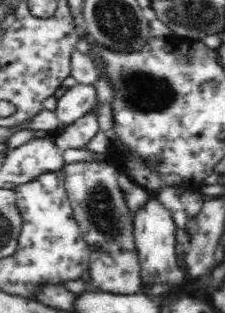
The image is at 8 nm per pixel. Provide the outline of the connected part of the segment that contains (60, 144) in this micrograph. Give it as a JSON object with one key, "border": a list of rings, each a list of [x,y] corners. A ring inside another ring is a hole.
{"border":[[[89,111],[74,124],[68,125],[61,135],[52,135],[52,140],[61,153],[64,150],[72,150],[72,148],[75,150],[86,149],[100,130],[97,114]]]}

